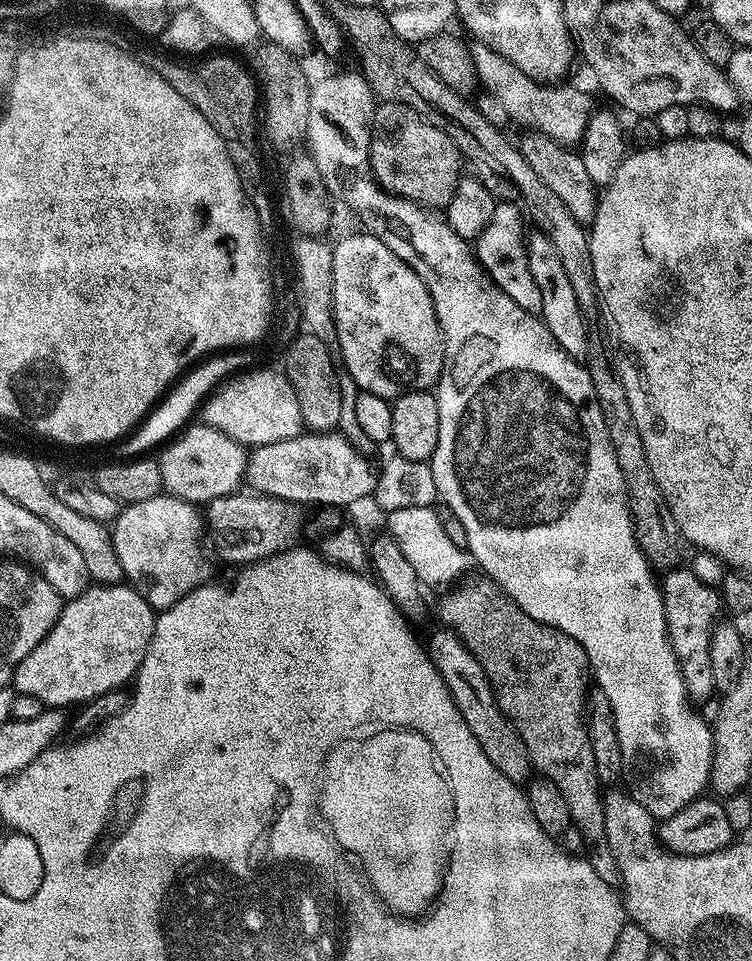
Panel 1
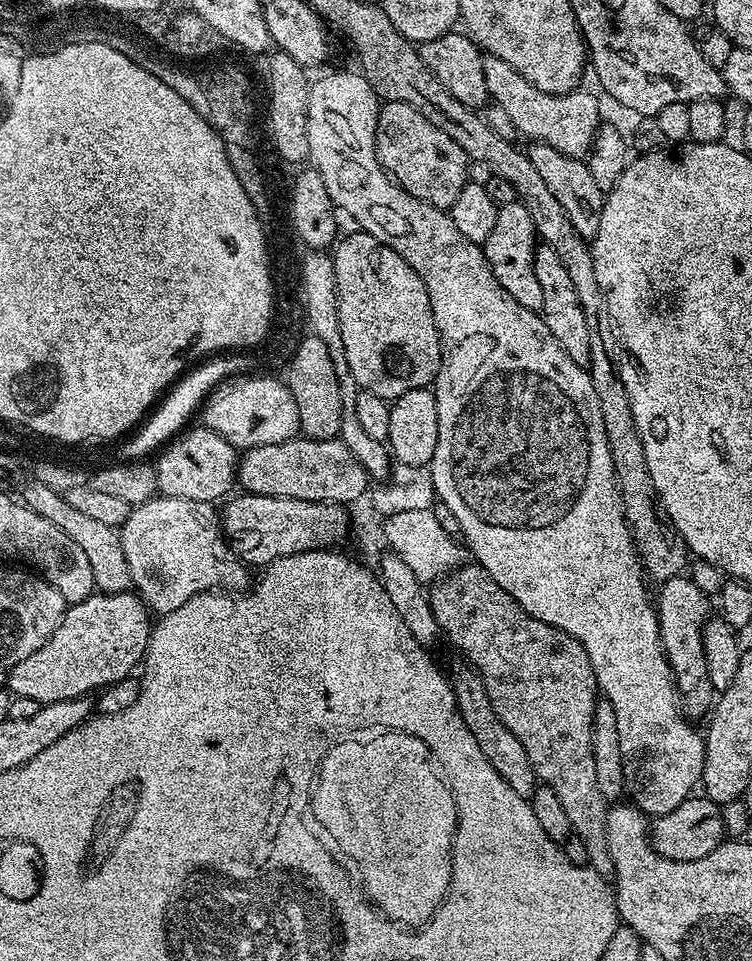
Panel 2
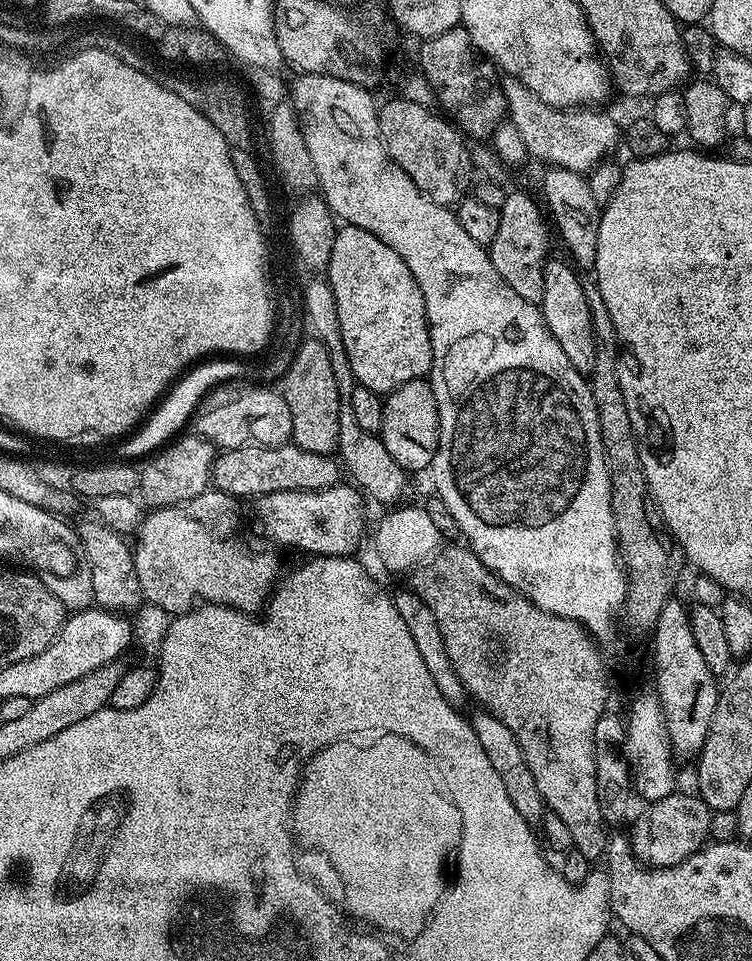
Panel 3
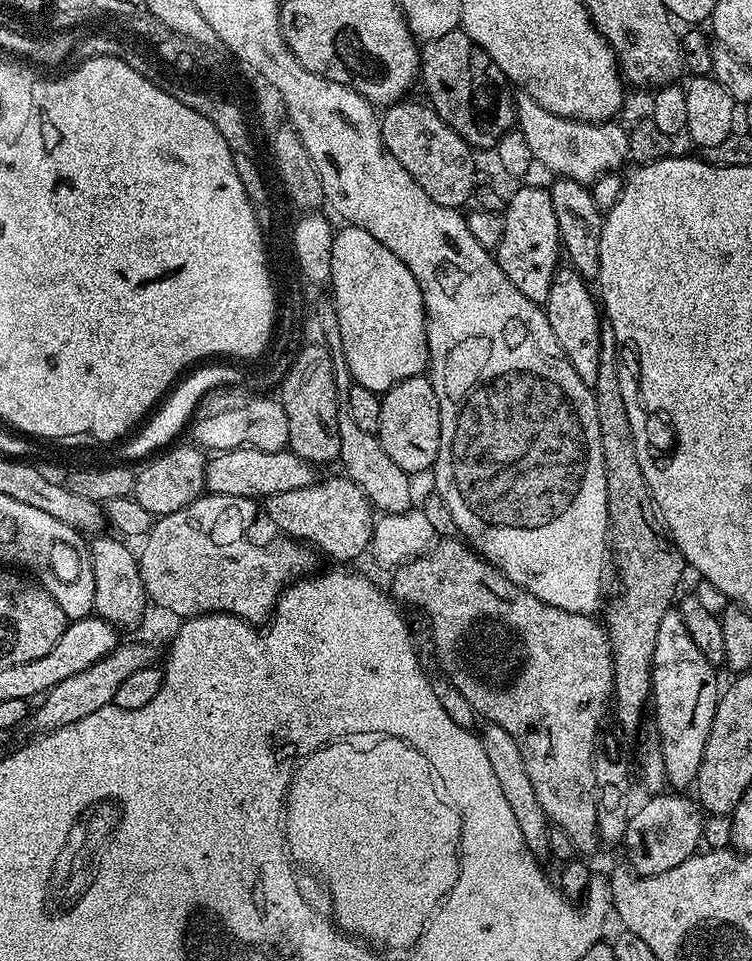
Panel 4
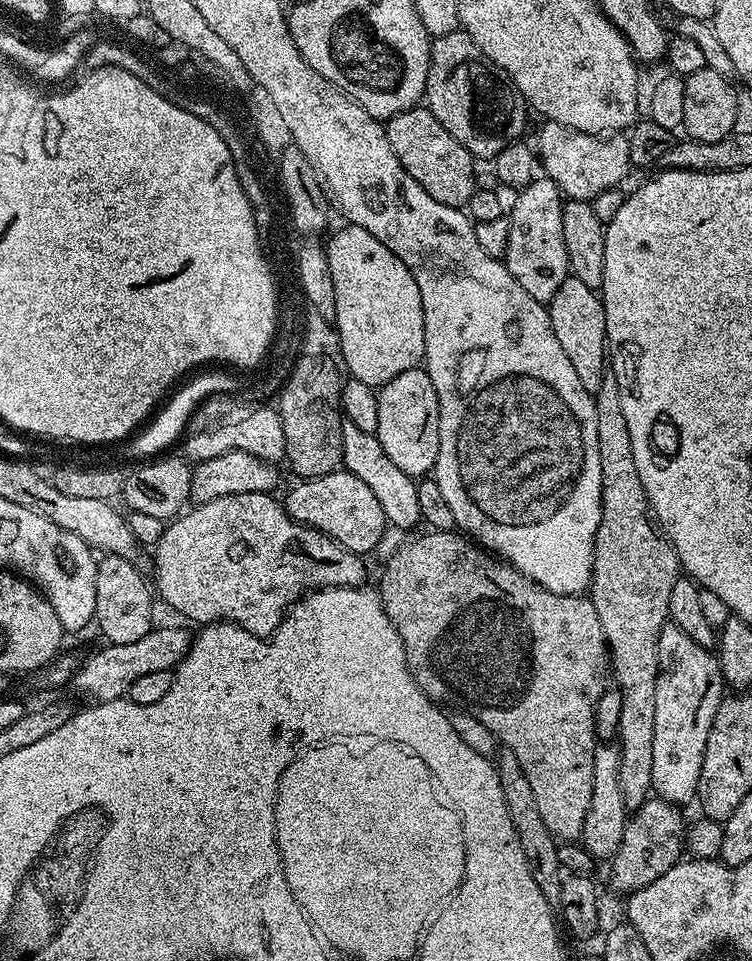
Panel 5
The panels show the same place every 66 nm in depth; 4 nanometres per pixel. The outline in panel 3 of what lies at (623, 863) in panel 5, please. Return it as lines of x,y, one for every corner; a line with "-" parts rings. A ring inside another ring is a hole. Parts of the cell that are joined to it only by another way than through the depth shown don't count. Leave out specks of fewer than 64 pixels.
681,790
673,791
671,796
661,800
651,801
648,808
636,821
633,819
632,852
637,860
649,868
669,868
678,866
684,860
688,860
695,852
699,852
705,844
709,843
712,831
712,809
706,806
706,802
699,795
687,796

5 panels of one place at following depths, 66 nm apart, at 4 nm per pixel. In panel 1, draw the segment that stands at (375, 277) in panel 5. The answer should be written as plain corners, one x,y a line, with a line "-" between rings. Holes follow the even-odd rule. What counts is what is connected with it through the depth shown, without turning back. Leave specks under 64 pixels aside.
371,234
363,235
348,236
345,240
336,240
334,244
333,318
336,320
338,346
341,348
343,366
354,382
357,383
359,391
378,394
378,398
386,398
390,402
395,402
398,397
405,396
411,392
427,392
435,389
444,365
444,335
440,329
434,302
430,298
430,290
422,282
422,278
418,278
418,274
414,274
414,270
410,266
406,266
406,262
402,262
402,258
398,258
398,254
394,254
394,250
387,248
378,237

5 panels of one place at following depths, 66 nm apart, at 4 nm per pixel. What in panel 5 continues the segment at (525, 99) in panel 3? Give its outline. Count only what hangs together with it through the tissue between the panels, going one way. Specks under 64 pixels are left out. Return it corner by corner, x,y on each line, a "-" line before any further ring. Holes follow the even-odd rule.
544,120
541,123
540,133
534,139
534,148
538,153
538,164
543,175
555,182
561,193
569,200
586,200
591,202
595,196
608,192
612,188
621,187
627,178
628,172
633,171
630,160
630,146
628,137
624,134
600,135
590,132
574,132
553,120

